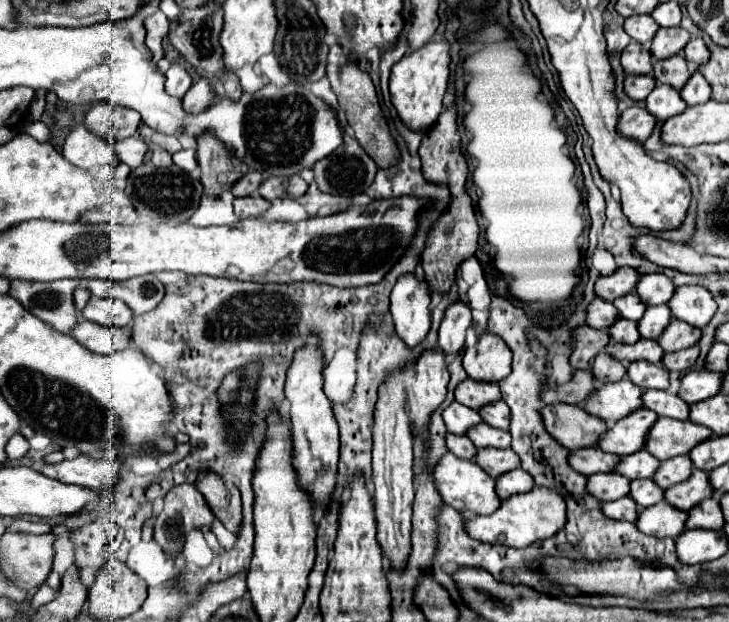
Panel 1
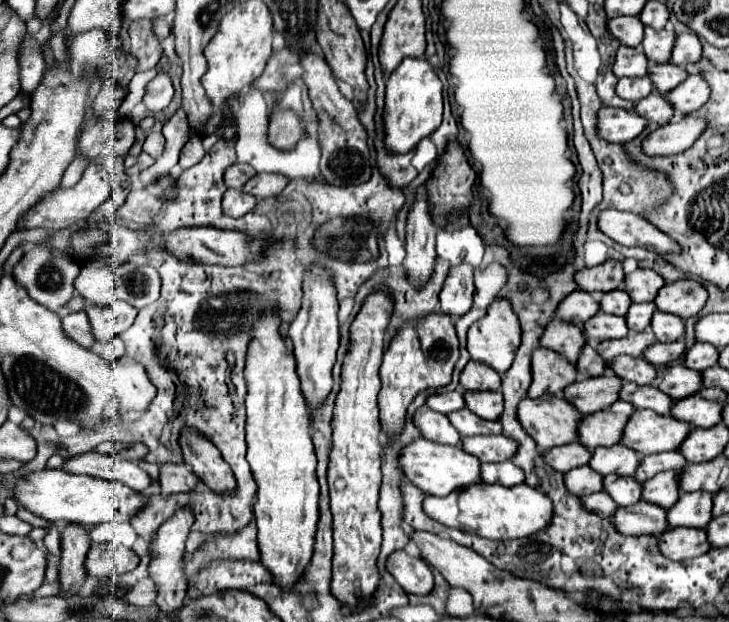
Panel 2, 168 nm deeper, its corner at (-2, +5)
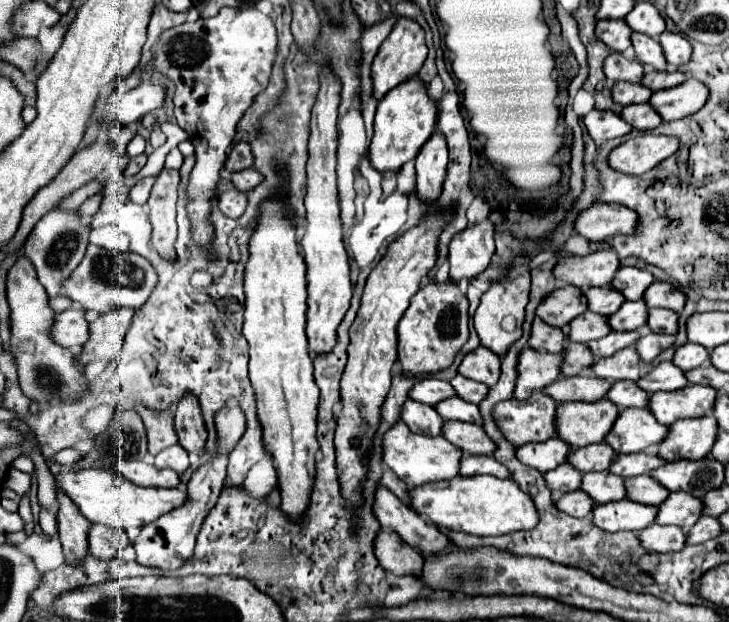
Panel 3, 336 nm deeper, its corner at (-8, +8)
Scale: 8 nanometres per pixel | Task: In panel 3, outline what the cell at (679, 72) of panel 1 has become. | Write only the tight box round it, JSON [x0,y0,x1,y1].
[643,71,687,91]

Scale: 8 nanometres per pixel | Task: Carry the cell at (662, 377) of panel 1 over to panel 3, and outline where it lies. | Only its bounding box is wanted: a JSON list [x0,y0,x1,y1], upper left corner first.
[591,347,641,381]

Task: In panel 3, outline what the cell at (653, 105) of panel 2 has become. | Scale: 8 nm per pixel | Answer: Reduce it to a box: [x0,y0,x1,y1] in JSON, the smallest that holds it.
[621,103,663,131]

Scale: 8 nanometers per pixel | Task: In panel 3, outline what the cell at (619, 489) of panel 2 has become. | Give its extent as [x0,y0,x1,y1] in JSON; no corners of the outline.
[581,471,625,503]

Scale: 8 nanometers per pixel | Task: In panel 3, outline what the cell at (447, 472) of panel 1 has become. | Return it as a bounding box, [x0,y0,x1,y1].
[383,421,461,487]

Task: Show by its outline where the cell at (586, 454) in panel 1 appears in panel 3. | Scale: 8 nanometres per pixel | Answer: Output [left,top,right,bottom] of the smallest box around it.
[517,437,573,471]

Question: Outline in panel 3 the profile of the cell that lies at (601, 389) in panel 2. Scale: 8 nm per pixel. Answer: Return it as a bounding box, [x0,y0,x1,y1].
[545,375,613,403]

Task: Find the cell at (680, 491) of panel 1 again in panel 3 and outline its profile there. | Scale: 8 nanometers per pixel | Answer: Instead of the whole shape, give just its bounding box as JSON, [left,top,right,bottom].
[625,475,669,505]

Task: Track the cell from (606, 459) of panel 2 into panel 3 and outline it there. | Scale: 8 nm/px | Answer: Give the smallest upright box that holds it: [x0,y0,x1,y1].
[567,443,617,473]

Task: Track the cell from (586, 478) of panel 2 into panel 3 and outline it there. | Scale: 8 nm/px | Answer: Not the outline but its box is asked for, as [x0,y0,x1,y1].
[545,463,581,493]

